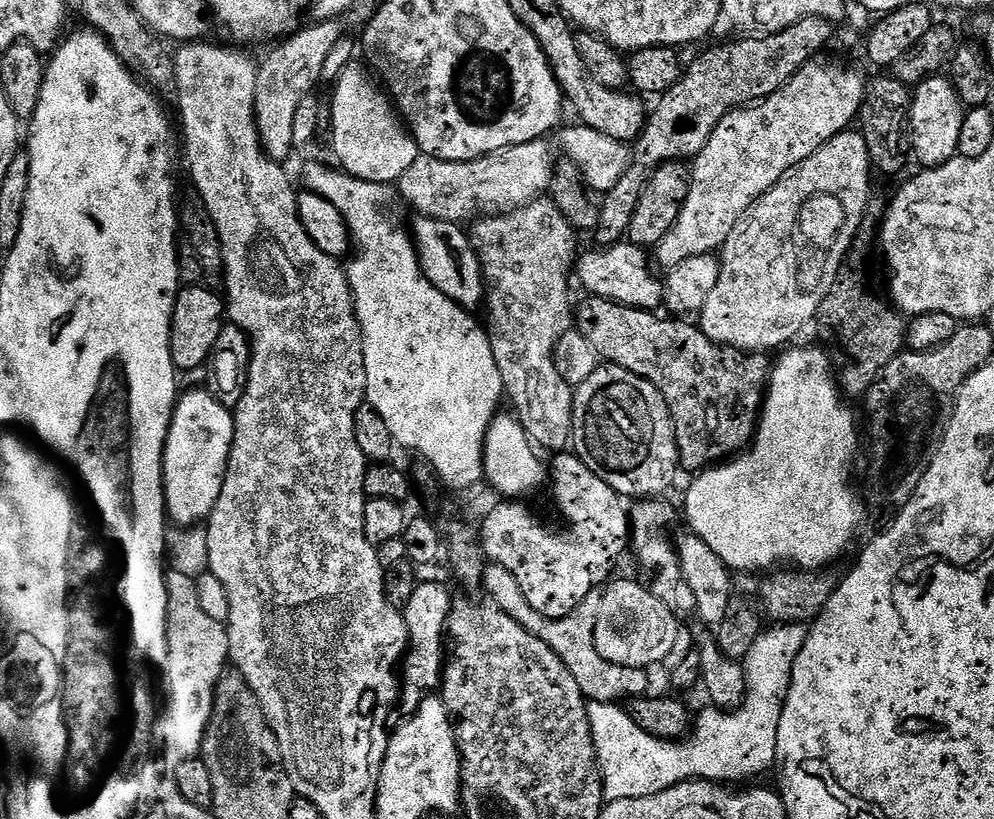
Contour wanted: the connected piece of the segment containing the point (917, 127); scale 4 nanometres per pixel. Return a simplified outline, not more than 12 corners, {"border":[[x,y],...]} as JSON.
{"border":[[947,75],[915,85],[908,127],[921,169],[957,159],[965,107]]}

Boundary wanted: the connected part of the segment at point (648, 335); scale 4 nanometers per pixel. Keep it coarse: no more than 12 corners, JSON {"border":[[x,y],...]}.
{"border":[[601,296],[574,328],[650,382],[681,469],[747,449],[770,360]]}

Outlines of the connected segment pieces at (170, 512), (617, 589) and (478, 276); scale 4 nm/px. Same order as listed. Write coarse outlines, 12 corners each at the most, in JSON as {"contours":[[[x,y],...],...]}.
{"contours":[[[179,397],[164,447],[173,521],[196,526],[222,494],[233,409]],[[615,580],[594,626],[618,666],[663,665],[677,613],[651,587]],[[417,215],[410,235],[424,277],[460,307],[486,300],[460,224]]]}

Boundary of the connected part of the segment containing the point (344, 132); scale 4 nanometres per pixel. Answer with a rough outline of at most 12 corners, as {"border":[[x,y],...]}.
{"border":[[367,71],[334,81],[339,167],[395,185],[422,153]]}

